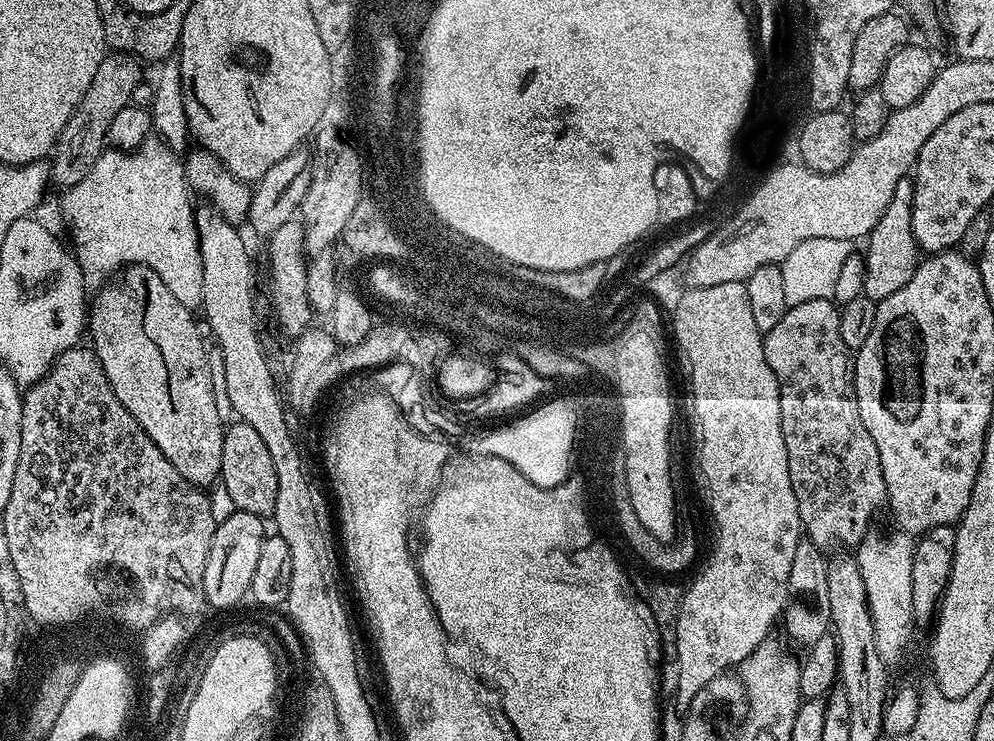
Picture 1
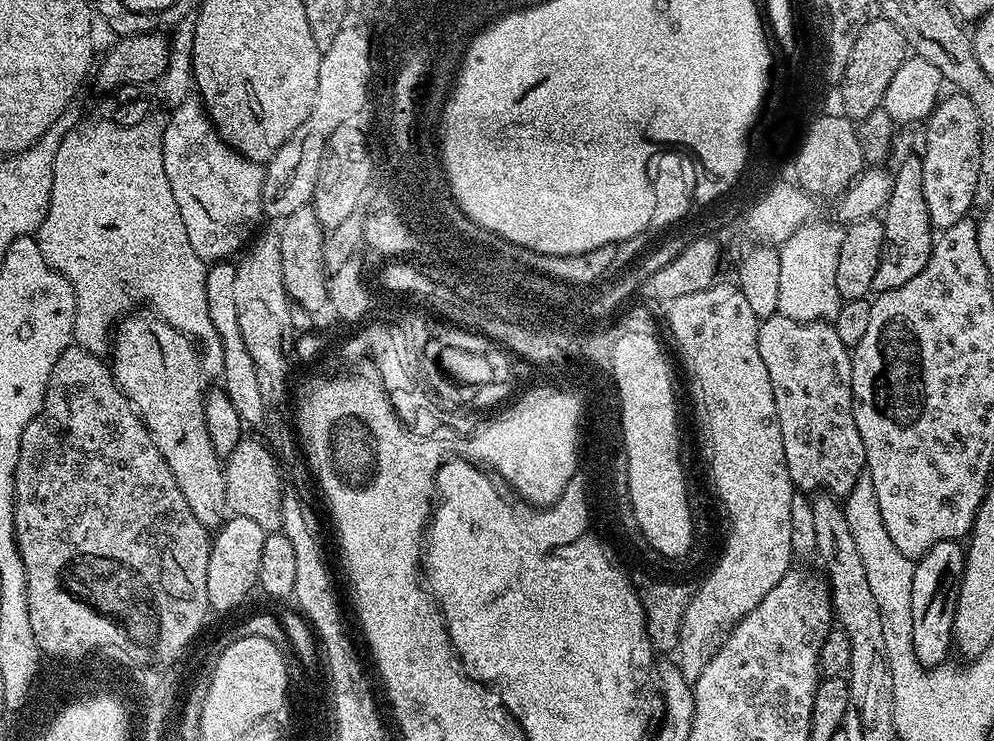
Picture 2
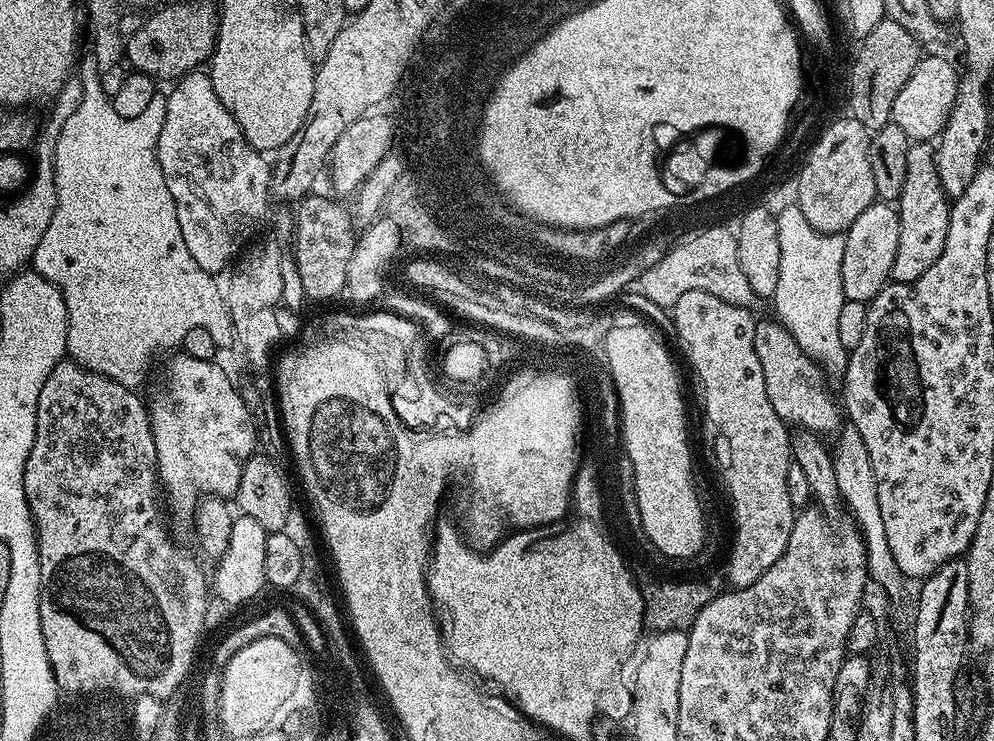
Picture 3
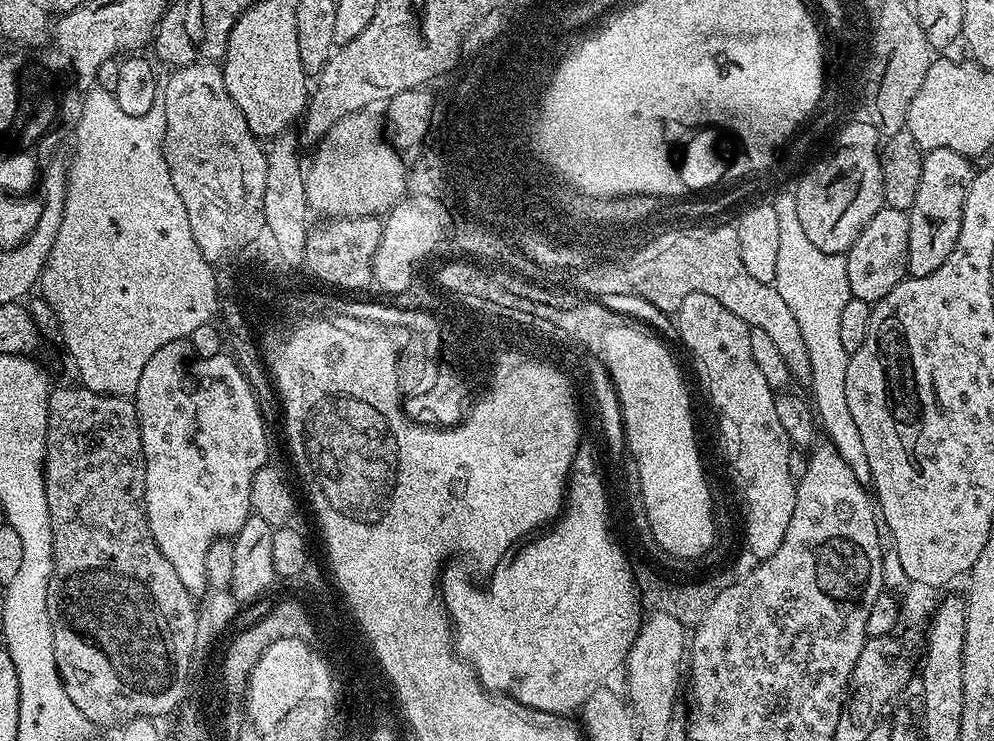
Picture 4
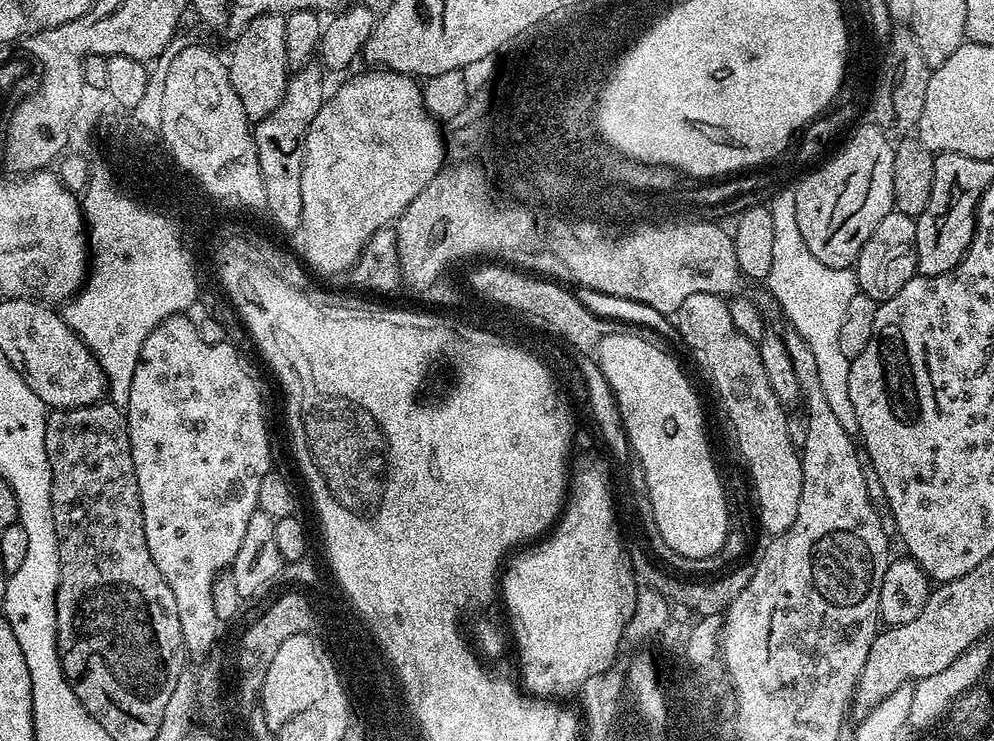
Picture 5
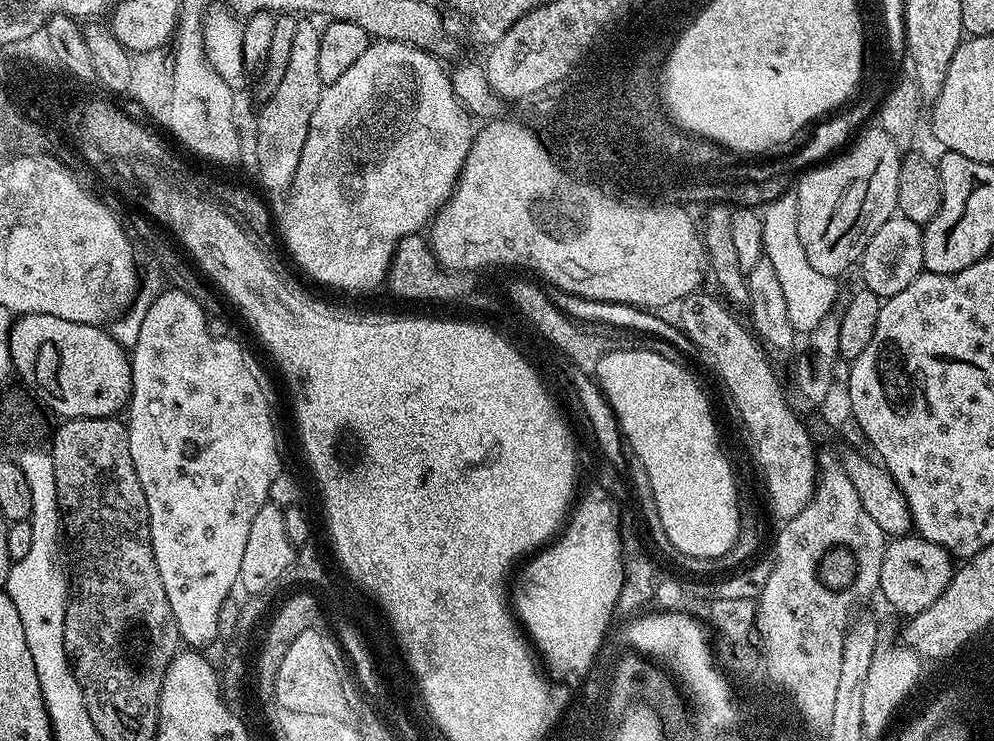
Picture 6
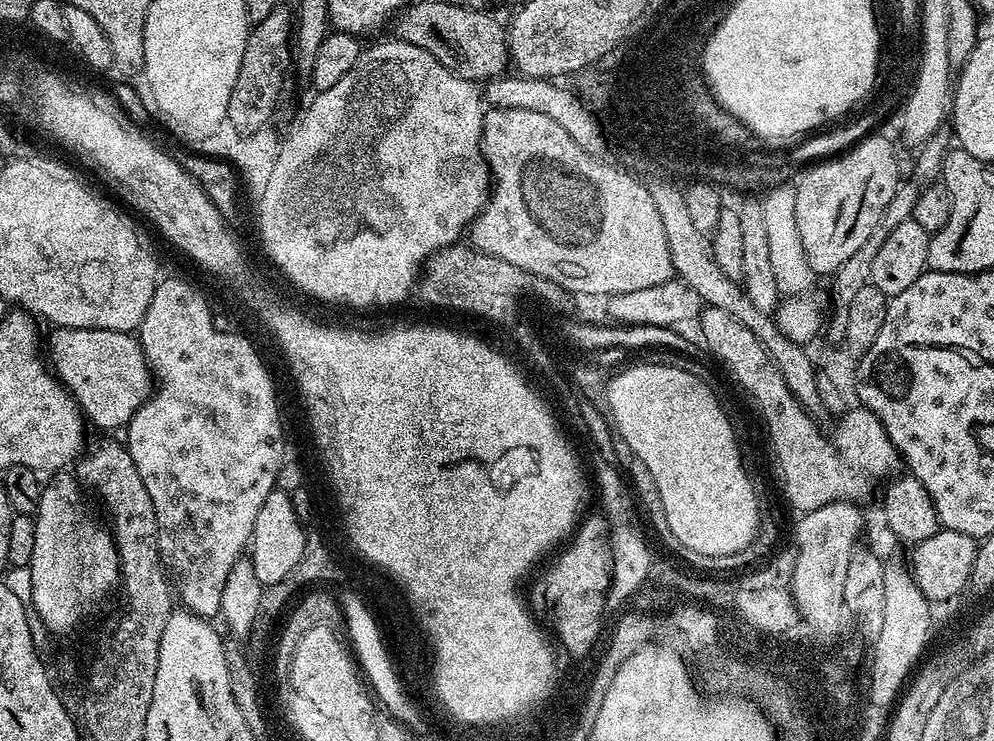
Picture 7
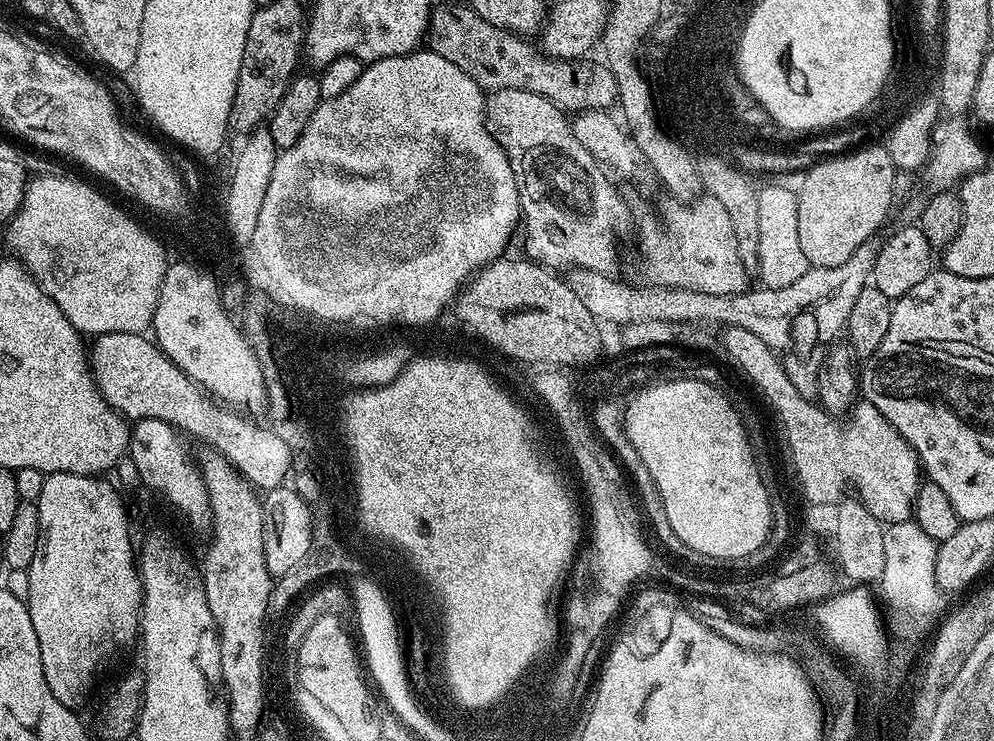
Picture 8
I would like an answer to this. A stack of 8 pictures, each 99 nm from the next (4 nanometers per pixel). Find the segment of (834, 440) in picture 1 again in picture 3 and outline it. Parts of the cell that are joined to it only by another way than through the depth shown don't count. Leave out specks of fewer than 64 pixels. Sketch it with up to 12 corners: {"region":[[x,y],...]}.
{"region":[[757,319],[754,354],[774,414],[839,433],[829,377],[775,319]]}

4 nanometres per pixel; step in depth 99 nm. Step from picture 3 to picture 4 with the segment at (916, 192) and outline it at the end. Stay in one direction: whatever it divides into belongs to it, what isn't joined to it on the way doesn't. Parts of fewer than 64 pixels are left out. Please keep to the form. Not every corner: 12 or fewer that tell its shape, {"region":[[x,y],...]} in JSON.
{"region":[[924,152],[908,276],[946,262],[970,182],[969,157]]}

